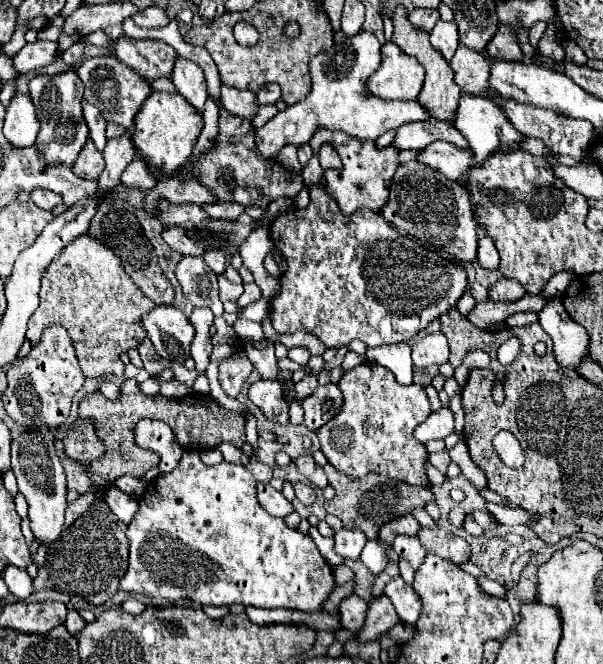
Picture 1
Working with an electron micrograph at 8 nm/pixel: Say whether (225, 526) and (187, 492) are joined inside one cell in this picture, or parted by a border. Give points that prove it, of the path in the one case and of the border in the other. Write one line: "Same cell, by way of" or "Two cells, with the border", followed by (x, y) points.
Same cell, by way of (205, 512)

